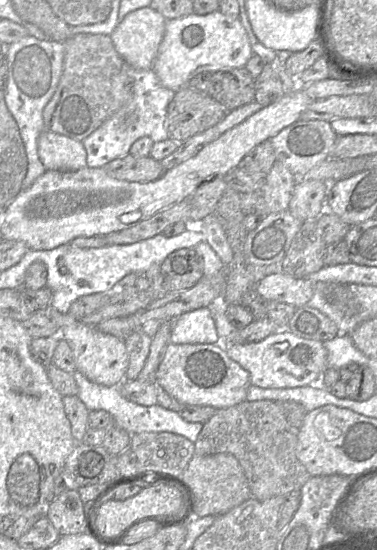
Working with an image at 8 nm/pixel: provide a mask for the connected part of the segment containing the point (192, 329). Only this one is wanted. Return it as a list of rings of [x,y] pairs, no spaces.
[[[213,307],[183,313],[173,320],[171,344],[220,344]]]

